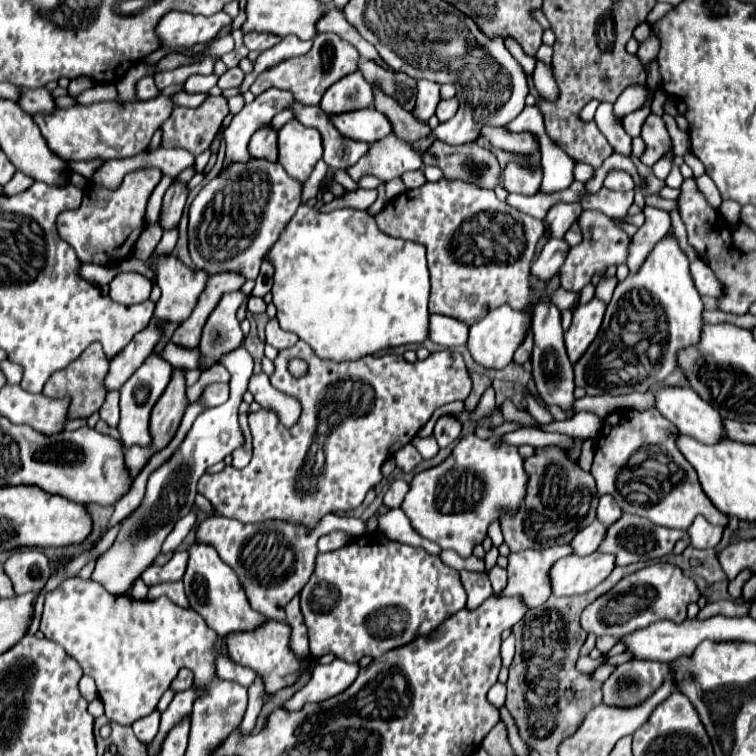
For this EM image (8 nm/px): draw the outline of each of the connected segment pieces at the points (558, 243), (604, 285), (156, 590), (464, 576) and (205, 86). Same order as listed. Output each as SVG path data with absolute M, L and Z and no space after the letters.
M549 240L541 252L541 256L533 262L531 272L539 276L543 282L549 280L553 274L559 272L559 268L565 262L565 254L569 252L569 244L565 240Z
M609 278L609 280L603 280L597 288L595 288L595 298L599 298L601 302L609 304L611 302L611 294L617 286L617 278Z
M165 582L165 584L157 584L157 586L149 588L149 594L147 594L149 600L159 598L159 596L169 596L175 604L189 606L187 604L187 596L183 592L183 582Z
M461 570L461 582L467 592L467 608L477 608L483 600L487 600L493 594L491 582L485 572L469 572Z
M209 74L209 76L191 76L189 78L189 94L197 94L197 92L209 92L213 86L217 86L219 76L217 74Z

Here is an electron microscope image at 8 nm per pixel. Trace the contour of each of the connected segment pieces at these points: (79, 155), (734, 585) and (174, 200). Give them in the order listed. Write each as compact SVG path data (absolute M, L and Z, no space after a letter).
M133 64L133 68L117 82L119 98L123 98L123 104L119 102L101 102L91 106L77 104L71 108L57 108L53 114L33 116L49 148L53 148L53 152L67 162L81 162L81 160L89 162L97 158L105 158L105 160L129 158L139 152L145 152L155 130L171 116L175 102L173 96L165 96L165 94L147 102L137 100L135 82L141 76L145 76L145 66Z
M743 570L735 580L731 580L731 584L729 584L729 592L731 592L731 596L741 596L741 586L747 582L747 578L751 576L751 572L749 570Z
M175 182L163 198L163 208L161 208L161 216L159 216L159 224L161 224L163 232L177 228L185 200L187 200L187 186Z

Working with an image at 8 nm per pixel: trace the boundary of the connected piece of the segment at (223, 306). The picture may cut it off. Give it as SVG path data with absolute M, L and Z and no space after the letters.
M243 292L225 294L217 310L213 310L213 314L209 316L199 344L201 354L205 356L201 370L217 364L221 354L235 350L237 346L243 344L243 332L239 328L239 320L235 318L235 312L247 298L248 295Z

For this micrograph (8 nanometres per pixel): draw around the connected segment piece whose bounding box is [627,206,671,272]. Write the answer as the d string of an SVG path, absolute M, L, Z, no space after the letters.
M645 206L642 210L645 214L645 224L637 230L637 234L631 238L631 250L629 250L629 270L639 272L655 244L669 232L671 218L669 212Z

